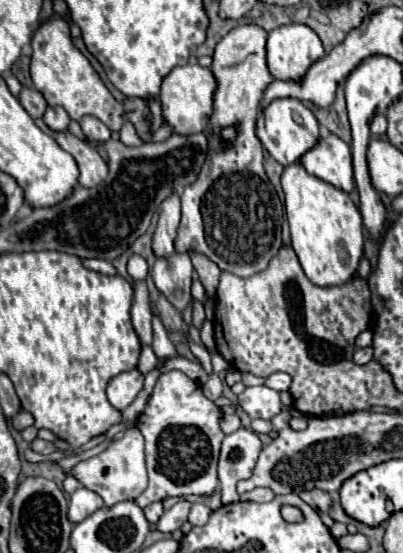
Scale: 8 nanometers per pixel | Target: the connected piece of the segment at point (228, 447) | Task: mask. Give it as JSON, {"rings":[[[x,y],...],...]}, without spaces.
{"rings":[[[241,427],[235,433],[225,435],[221,443],[219,469],[217,469],[223,505],[237,501],[235,485],[237,481],[251,477],[259,453],[261,453],[261,441],[253,431]]]}

